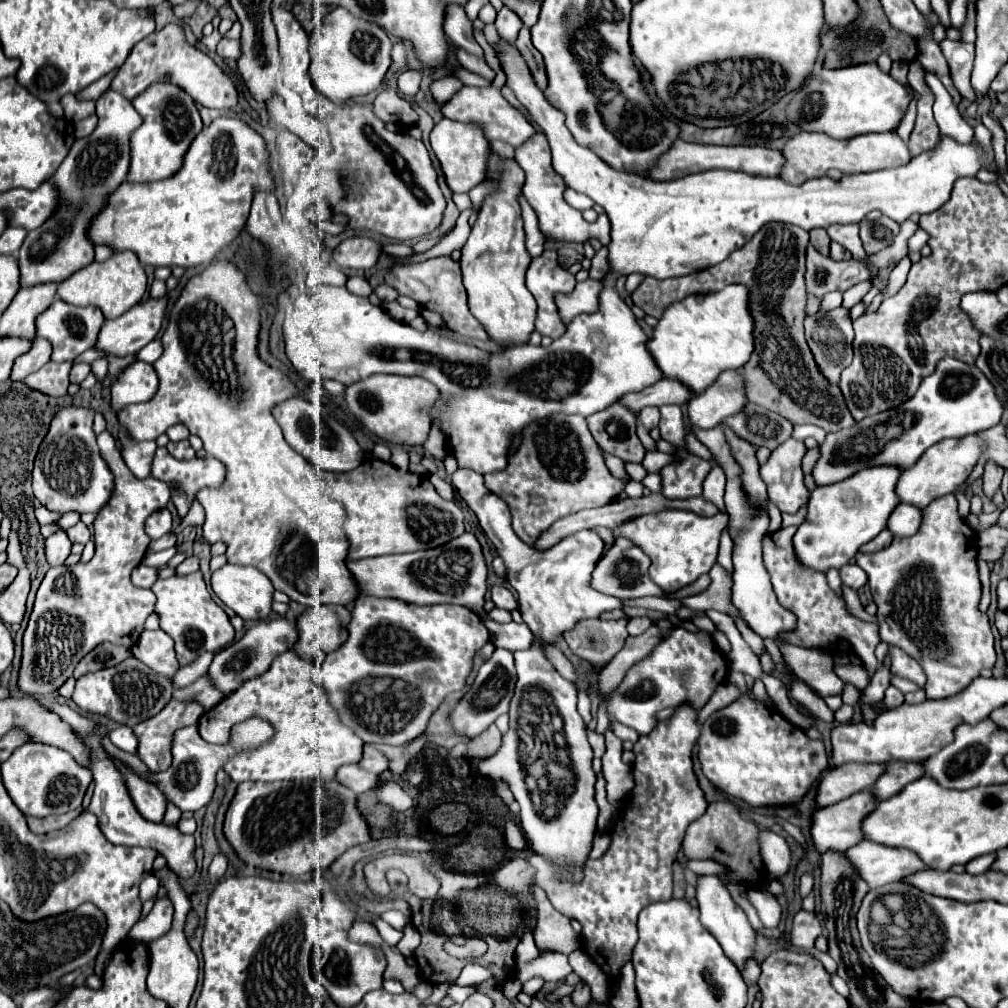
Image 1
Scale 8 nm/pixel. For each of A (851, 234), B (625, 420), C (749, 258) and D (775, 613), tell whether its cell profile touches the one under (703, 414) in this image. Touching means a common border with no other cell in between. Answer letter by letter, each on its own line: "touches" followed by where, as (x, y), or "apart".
A: apart
B: apart
C: touches (744, 385)
D: touches (705, 428)

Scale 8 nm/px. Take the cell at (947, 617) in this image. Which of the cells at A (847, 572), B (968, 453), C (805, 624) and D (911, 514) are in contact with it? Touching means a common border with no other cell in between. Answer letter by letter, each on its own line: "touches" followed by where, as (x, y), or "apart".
A: touches (864, 572)
B: touches (937, 498)
C: touches (878, 632)
D: touches (915, 532)

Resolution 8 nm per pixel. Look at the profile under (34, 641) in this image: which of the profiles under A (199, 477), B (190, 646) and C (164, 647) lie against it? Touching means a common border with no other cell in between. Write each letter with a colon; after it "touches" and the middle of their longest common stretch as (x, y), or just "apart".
A: touches (158, 478)
B: touches (155, 598)
C: touches (138, 638)

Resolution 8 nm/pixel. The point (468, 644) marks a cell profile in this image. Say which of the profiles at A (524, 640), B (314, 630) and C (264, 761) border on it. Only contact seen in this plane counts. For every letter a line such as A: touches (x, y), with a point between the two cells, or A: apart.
A: touches (486, 628)
B: touches (336, 649)
C: touches (340, 719)

